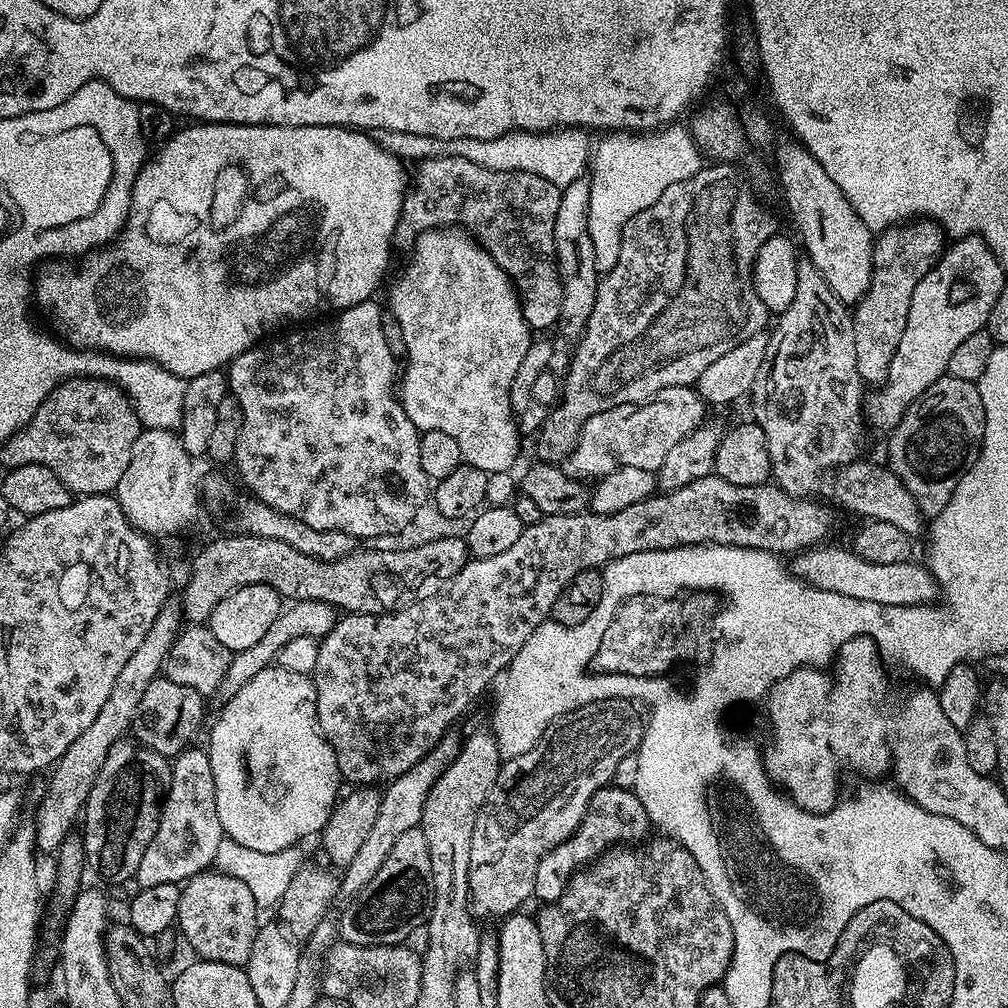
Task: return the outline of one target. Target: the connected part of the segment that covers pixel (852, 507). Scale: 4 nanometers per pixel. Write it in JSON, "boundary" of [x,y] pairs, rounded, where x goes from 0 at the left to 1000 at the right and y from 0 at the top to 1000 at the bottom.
{"boundary":[[[846,458],[838,460],[828,469],[829,477],[825,480],[825,490],[830,498],[845,508],[857,512],[861,516],[874,516],[875,518],[887,518],[891,526],[895,526],[900,532],[912,533],[913,527],[918,527],[919,513],[911,506],[903,486],[895,482],[895,478],[885,469],[884,464],[873,460],[853,460]]]}

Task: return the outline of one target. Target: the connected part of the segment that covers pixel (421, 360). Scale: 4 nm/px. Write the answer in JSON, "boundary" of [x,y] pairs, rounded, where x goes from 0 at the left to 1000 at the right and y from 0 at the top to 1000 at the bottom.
{"boundary":[[[455,224],[419,230],[408,246],[409,255],[401,271],[390,280],[384,302],[395,315],[403,339],[401,353],[405,362],[400,362],[401,378],[395,381],[397,401],[417,429],[441,428],[449,435],[459,459],[485,471],[503,469],[508,466],[518,438],[508,410],[506,383],[530,338],[516,307],[516,295],[494,260]]]}

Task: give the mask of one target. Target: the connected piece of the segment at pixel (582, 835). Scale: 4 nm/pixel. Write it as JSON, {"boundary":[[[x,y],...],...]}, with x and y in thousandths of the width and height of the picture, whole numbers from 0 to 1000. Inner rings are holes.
{"boundary":[[[604,780],[593,783],[587,795],[583,797],[583,803],[571,827],[561,837],[550,839],[550,843],[546,843],[538,851],[538,855],[534,855],[534,867],[530,871],[530,889],[533,894],[553,893],[563,881],[563,873],[567,866],[576,859],[586,857],[604,839],[615,839],[620,835],[635,835],[644,828],[642,825],[643,821],[645,822],[645,814],[637,796],[628,793],[627,798],[623,798],[623,790],[625,794],[625,786],[621,782]]]}

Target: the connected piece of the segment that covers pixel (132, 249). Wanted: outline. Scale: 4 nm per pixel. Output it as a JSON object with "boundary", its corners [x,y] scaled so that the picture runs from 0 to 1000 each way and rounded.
{"boundary":[[[194,121],[189,125],[191,127],[180,126],[172,131],[156,150],[159,152],[155,156],[152,154],[134,172],[127,218],[110,242],[94,252],[84,253],[78,260],[45,261],[34,274],[35,301],[40,301],[41,308],[52,316],[53,323],[57,325],[55,328],[72,345],[150,357],[184,378],[229,361],[230,356],[251,344],[261,334],[258,332],[262,325],[276,320],[277,317],[298,317],[313,309],[325,312],[330,308],[346,306],[358,302],[360,298],[370,297],[369,289],[376,284],[377,277],[385,266],[385,245],[391,242],[393,221],[397,218],[401,192],[407,186],[407,171],[406,168],[405,171],[401,168],[404,167],[402,160],[376,147],[369,140],[368,134],[357,129],[331,123],[281,127],[275,123]]]}

